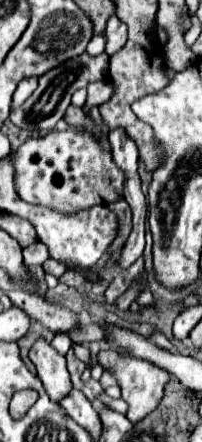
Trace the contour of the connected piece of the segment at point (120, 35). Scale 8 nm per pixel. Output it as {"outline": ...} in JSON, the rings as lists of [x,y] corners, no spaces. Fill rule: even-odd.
{"outline":[[[110,17],[106,31],[104,31],[108,43],[106,43],[106,53],[114,55],[126,43],[128,37],[128,28],[118,17]]]}

